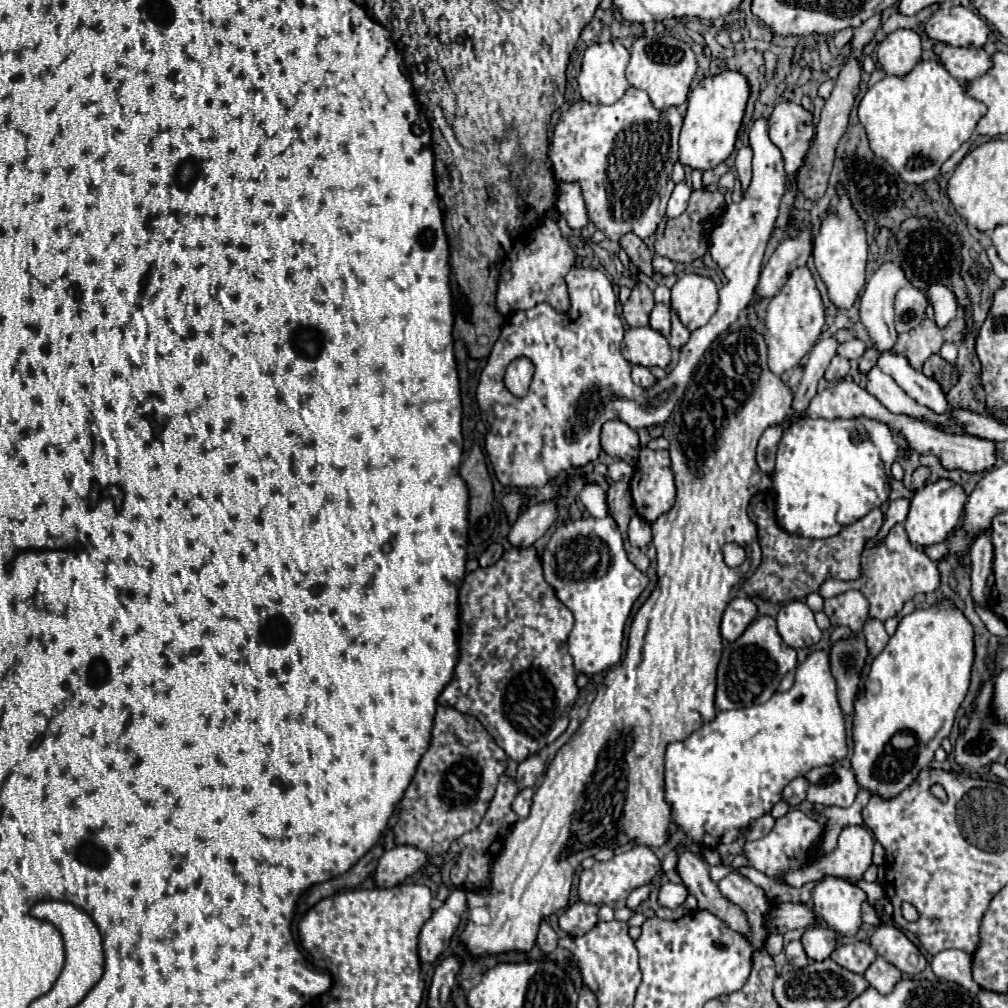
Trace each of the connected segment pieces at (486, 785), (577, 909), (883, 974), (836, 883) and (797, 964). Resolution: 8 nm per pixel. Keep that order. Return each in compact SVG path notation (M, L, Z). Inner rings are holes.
M438 706L430 748L398 804L400 818L392 828L394 842L422 848L428 856L444 854L458 836L480 824L496 792L498 778L506 772L506 762L504 750L474 716L450 706Z
M576 902L560 914L560 928L568 936L582 936L598 922L598 906Z
M876 958L870 968L866 970L864 978L870 982L872 988L876 988L880 994L890 994L896 986L896 982L902 978L902 972L898 968L894 968L890 962L886 962L884 958Z
M826 876L814 890L814 910L838 936L856 936L860 930L860 906L866 892L858 886L846 884L842 878Z
M800 940L790 942L790 944L784 948L784 952L786 952L788 962L790 962L794 968L804 968L804 966L808 964L808 956L806 956L806 952L804 952Z

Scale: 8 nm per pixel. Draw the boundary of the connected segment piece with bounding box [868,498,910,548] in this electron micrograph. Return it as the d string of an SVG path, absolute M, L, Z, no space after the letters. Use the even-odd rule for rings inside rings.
M896 498L896 500L890 500L890 506L888 506L888 512L886 512L886 522L882 526L882 530L878 532L878 536L874 540L870 540L868 548L878 544L878 540L884 540L886 532L898 524L898 522L904 522L906 520L906 514L908 514L908 508L910 508L910 500L908 498Z

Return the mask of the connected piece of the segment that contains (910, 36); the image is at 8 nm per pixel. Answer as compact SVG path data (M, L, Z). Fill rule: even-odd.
M900 28L888 34L878 46L878 64L886 76L904 78L920 62L920 56L920 36L908 28Z

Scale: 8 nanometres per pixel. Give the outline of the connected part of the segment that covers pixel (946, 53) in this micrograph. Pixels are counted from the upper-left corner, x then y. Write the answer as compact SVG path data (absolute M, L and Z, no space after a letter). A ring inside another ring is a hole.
M936 42L932 50L938 56L940 64L958 82L974 80L986 74L990 68L990 56L982 48L964 48L964 46L952 46L946 42Z

